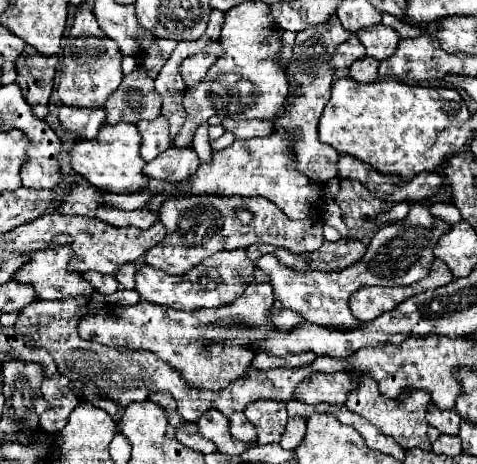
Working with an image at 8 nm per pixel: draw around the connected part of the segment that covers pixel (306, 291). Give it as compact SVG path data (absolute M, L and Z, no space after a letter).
M415 203L411 205L409 215L399 221L397 227L387 225L379 229L367 253L359 263L345 267L343 271L297 271L279 261L277 255L261 255L257 259L257 267L271 277L271 285L275 291L275 299L283 303L283 307L297 311L305 321L323 325L323 327L359 327L357 320L349 309L349 295L365 285L411 285L421 281L433 263L433 245L447 231L447 223L439 217L431 215L431 205Z

